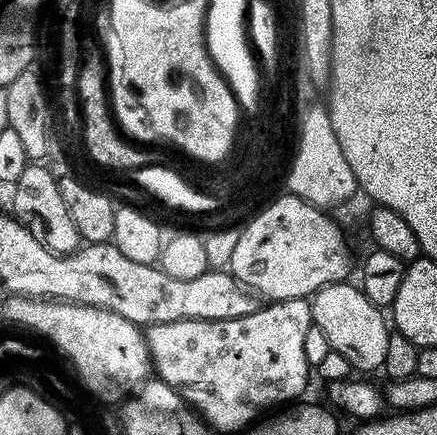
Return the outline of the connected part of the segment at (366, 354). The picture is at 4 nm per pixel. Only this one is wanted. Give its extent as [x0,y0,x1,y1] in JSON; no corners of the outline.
[310,281,390,372]

